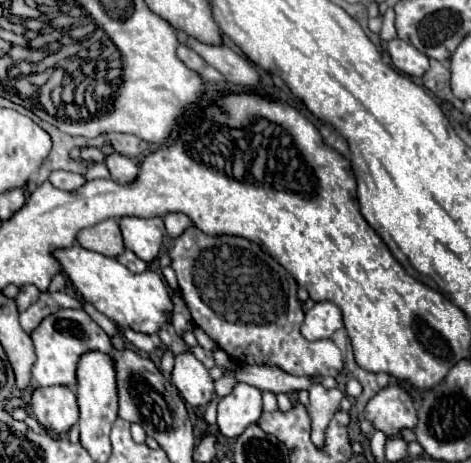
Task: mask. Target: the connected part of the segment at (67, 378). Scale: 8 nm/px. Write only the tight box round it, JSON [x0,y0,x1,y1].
[31,308,111,386]

